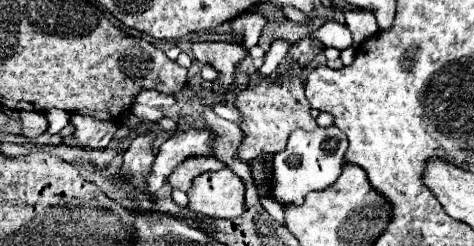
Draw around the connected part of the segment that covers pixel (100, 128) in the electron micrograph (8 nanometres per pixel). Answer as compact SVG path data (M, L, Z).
M70 114L68 122L74 126L74 140L82 148L94 148L102 150L112 142L112 136L118 128L118 122L102 122L94 120L92 116L80 116L80 114Z

